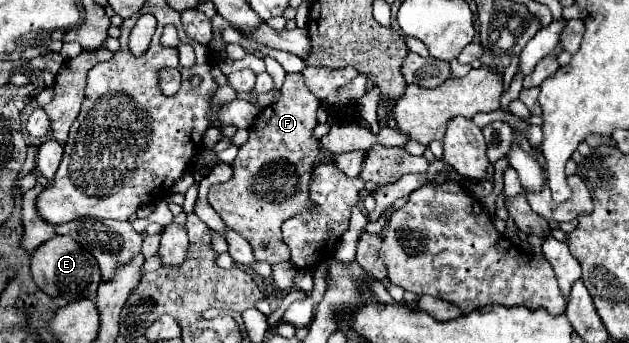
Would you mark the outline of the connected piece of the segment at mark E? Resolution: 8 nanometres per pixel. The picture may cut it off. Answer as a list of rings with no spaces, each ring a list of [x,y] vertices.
[[[55,236],[43,242],[31,258],[31,274],[35,284],[53,298],[65,298],[67,302],[75,302],[79,298],[93,298],[97,294],[97,286],[101,280],[101,270],[97,260],[83,250],[69,236]]]

